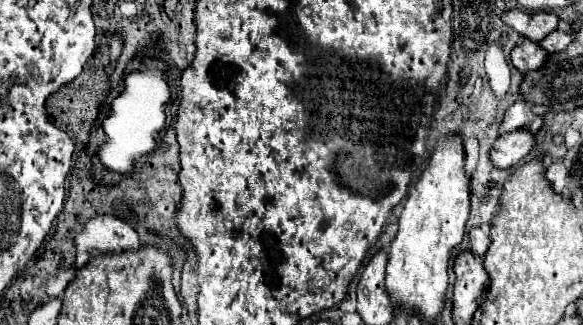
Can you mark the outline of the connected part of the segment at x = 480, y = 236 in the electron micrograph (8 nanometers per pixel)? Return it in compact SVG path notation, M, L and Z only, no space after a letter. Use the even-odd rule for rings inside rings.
M472 228L468 236L470 236L470 248L472 248L472 252L482 258L486 254L488 246L490 246L490 236L484 234L480 228Z

